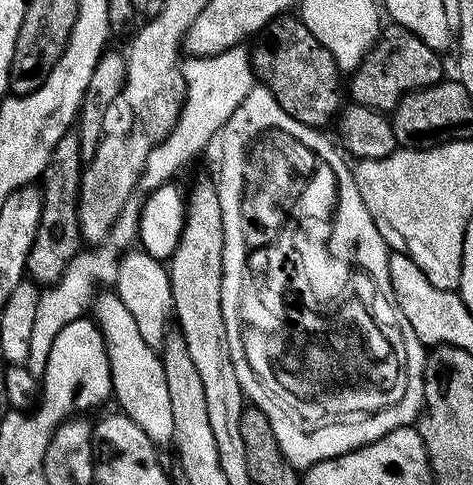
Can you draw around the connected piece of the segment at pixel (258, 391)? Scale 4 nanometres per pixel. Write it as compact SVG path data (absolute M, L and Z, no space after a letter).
M232 233L223 240L223 285L221 285L221 307L223 307L223 325L227 327L227 349L246 403L259 408L259 412L263 412L263 416L267 416L267 420L271 420L275 440L279 440L279 448L283 448L283 456L287 456L290 464L298 468L308 468L323 460L338 458L347 452L363 448L399 428L413 426L416 423L421 412L417 402L423 393L423 352L420 347L409 342L407 346L407 392L403 396L399 408L387 408L387 412L379 412L377 418L372 418L369 422L361 422L361 426L337 426L334 430L324 430L323 433L315 436L301 434L301 430L295 429L293 422L289 422L289 418L285 418L285 413L277 407L277 402L273 402L269 390L254 385L247 372L247 348L243 348L243 332L237 314L237 294L241 290L241 265L243 265L243 247L241 247L237 233Z

